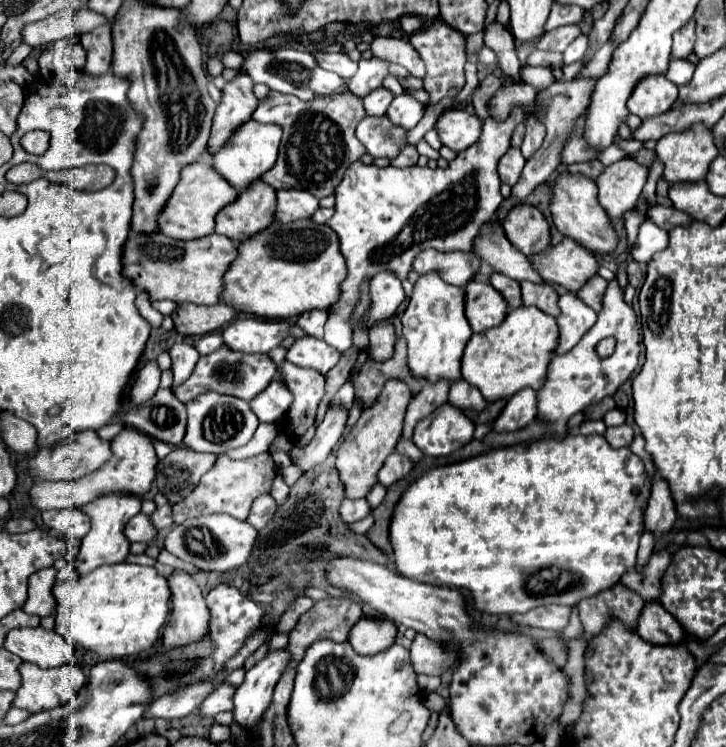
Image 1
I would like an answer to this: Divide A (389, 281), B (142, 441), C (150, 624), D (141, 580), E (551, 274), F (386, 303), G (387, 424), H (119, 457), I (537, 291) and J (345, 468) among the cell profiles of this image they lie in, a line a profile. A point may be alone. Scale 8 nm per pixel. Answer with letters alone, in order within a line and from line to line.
A F
B H
C D
E
G J
I

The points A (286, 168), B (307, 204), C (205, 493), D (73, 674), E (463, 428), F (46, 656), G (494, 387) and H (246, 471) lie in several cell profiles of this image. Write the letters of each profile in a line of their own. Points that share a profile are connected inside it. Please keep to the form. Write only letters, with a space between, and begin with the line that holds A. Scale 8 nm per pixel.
A
B
C H
D
E
F
G

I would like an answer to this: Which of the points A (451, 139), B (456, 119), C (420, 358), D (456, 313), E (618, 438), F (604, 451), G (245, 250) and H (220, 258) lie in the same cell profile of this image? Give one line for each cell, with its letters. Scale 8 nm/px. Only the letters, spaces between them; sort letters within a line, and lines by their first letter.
A B
C D
E
F
G
H

